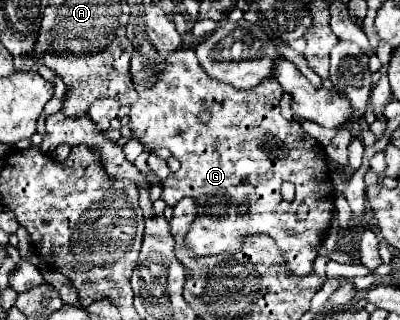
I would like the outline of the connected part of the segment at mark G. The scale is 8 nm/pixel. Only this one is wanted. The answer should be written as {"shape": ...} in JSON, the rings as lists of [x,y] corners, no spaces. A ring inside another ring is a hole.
{"shape":[[[177,49],[169,57],[165,71],[159,75],[153,87],[135,83],[135,89],[139,93],[139,99],[135,105],[131,105],[129,113],[129,129],[133,131],[133,137],[151,149],[167,147],[173,153],[173,157],[181,161],[181,171],[169,175],[163,181],[161,199],[171,207],[183,197],[191,197],[197,203],[197,217],[191,223],[191,235],[185,237],[193,253],[197,257],[217,255],[223,251],[235,253],[239,249],[241,237],[265,233],[281,249],[289,277],[303,279],[311,275],[313,261],[317,257],[317,247],[325,241],[331,229],[335,211],[335,187],[329,179],[327,155],[323,147],[303,131],[301,123],[281,117],[279,111],[279,101],[283,95],[281,87],[277,87],[273,79],[263,79],[249,91],[237,91],[225,83],[209,79],[209,75],[205,75],[201,65],[197,63],[193,49]],[[205,109],[209,109],[211,117],[207,123],[201,123],[199,115]],[[283,181],[295,183],[297,199],[293,203],[281,199],[279,189]],[[301,201],[305,201],[313,209],[317,207],[317,211],[309,211],[303,221],[297,219],[297,205]],[[239,207],[245,207],[247,213],[239,213]]]}

